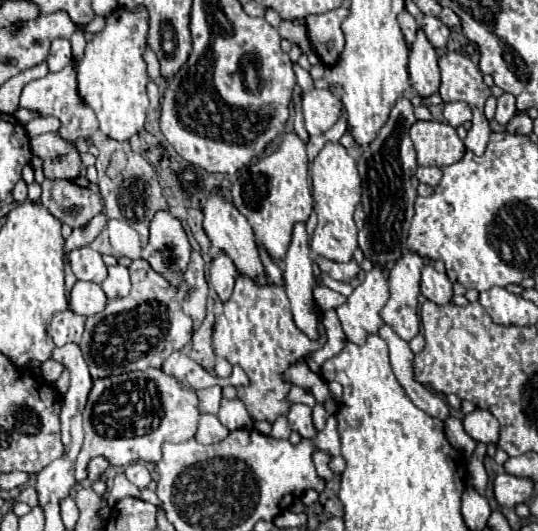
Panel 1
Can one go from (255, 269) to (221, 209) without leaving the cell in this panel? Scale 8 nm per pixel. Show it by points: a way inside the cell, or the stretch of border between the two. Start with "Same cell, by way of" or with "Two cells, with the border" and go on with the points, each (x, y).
Same cell, by way of (238, 240)

